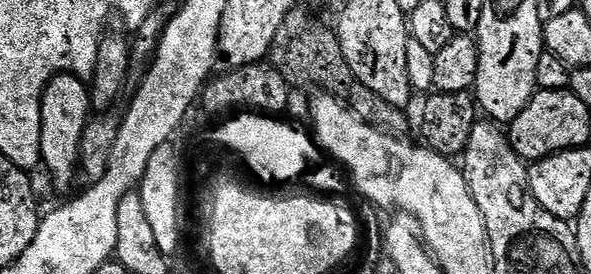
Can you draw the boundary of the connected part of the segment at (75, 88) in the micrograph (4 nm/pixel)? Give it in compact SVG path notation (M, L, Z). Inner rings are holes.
M64 72L44 87L40 102L40 155L43 166L52 172L58 187L66 187L77 178L82 133L91 115L91 90L81 76Z

